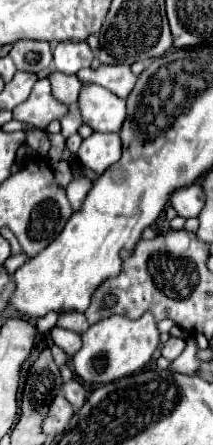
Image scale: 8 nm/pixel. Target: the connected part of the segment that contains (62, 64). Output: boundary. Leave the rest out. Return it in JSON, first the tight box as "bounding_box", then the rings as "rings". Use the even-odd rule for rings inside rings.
{"bounding_box":[53,42,93,74],"rings":[[[59,42],[53,50],[55,70],[63,74],[77,74],[81,68],[91,66],[93,52],[87,42]]]}

